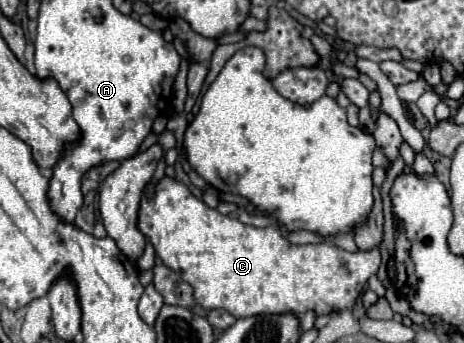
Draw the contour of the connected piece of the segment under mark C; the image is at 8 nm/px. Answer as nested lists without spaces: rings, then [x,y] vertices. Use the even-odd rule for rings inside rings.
[[[171,177],[149,183],[139,207],[139,231],[155,247],[157,257],[173,271],[183,273],[195,291],[195,301],[211,311],[225,309],[233,317],[259,313],[295,313],[313,309],[317,315],[351,309],[367,279],[379,271],[379,249],[349,253],[331,243],[289,243],[275,225],[257,229],[239,219],[221,215],[197,199],[189,187]]]

